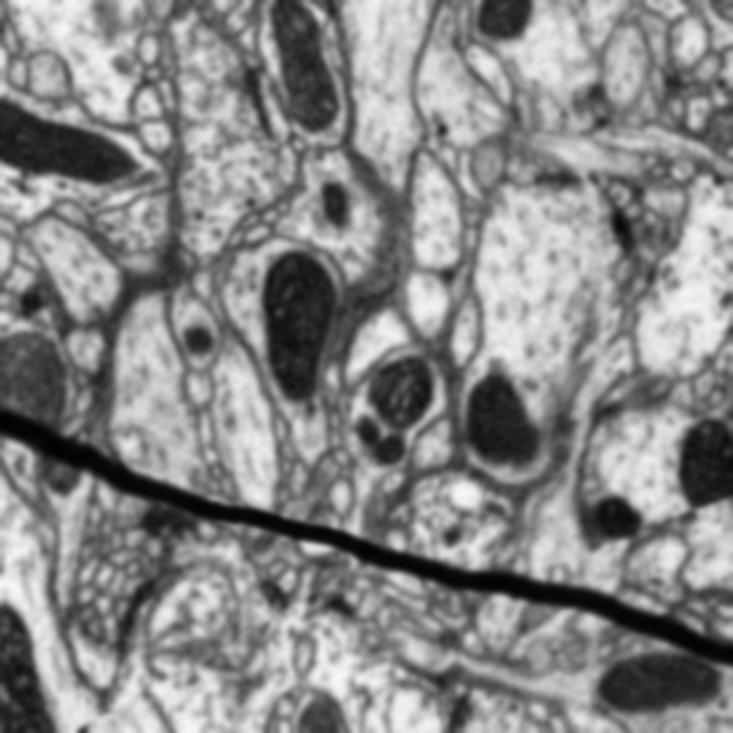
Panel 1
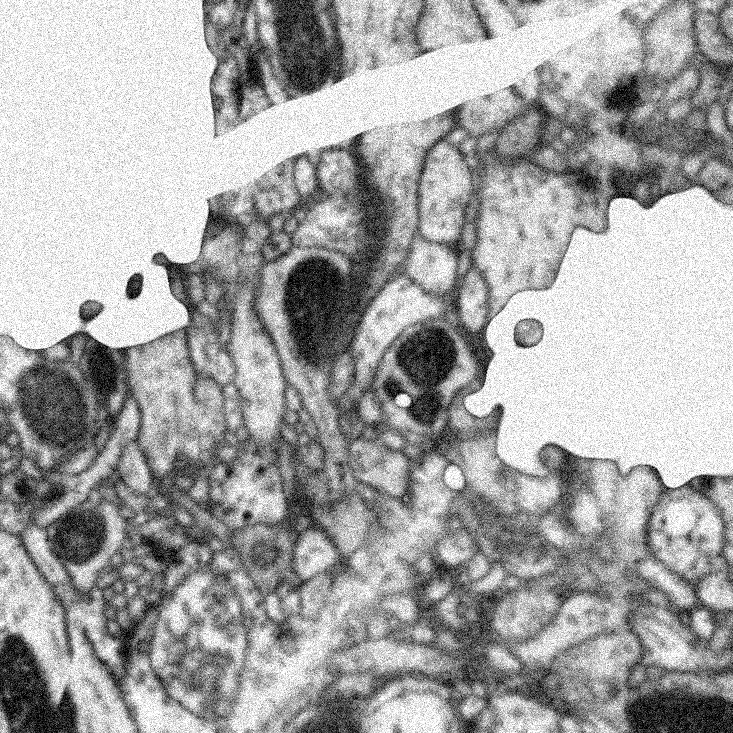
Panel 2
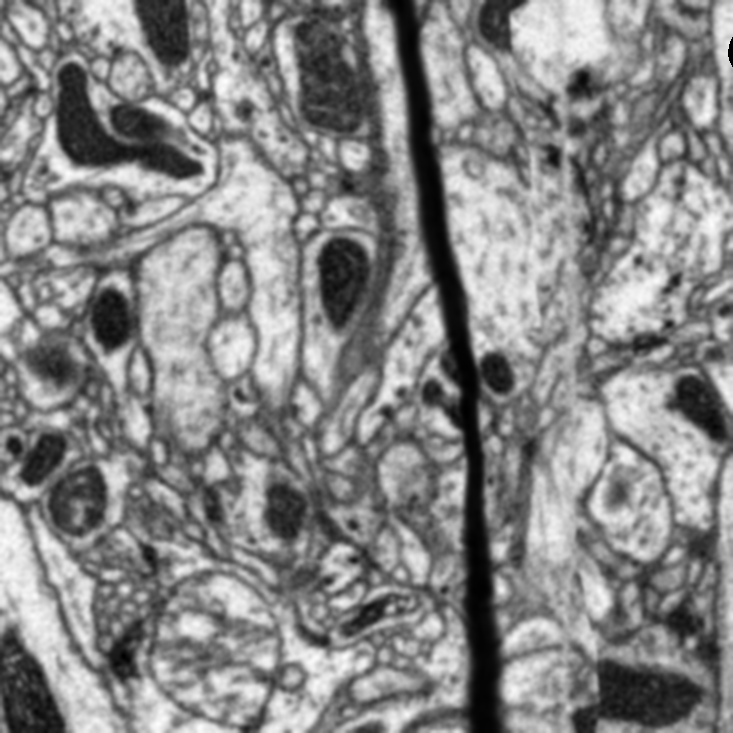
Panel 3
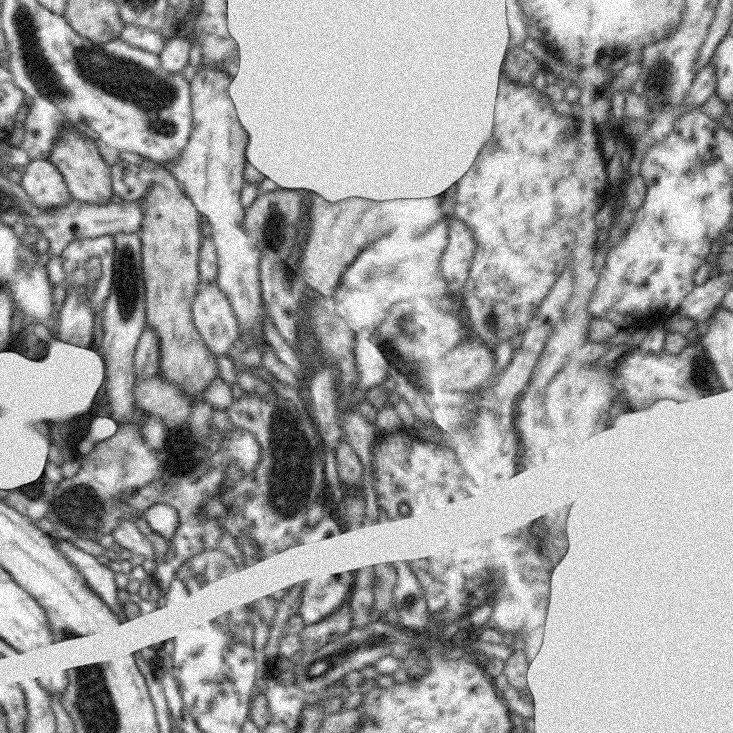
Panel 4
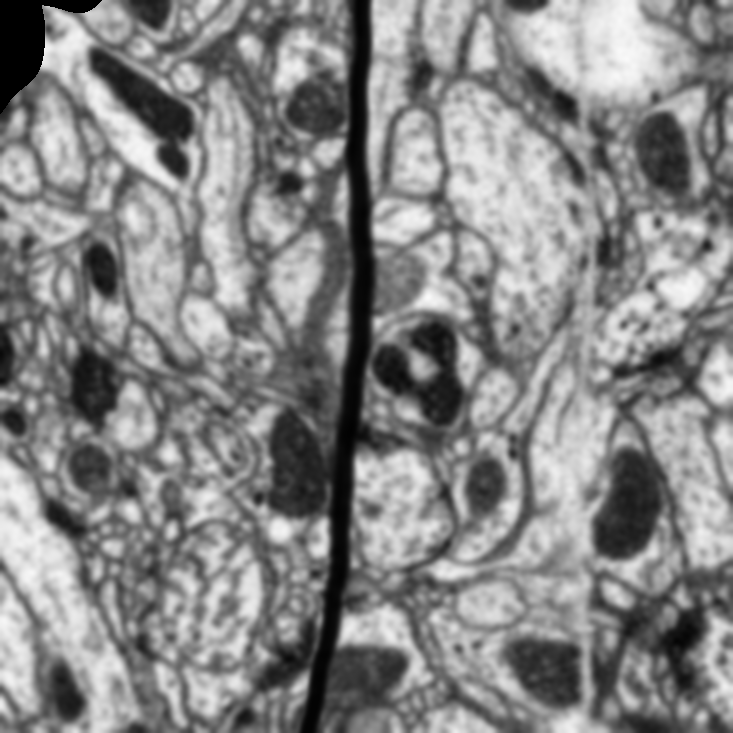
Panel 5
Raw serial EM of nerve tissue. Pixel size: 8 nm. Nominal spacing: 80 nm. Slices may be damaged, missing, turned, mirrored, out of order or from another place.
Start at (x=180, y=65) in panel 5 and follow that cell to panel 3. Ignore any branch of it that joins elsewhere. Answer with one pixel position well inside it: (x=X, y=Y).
(x=201, y=117)

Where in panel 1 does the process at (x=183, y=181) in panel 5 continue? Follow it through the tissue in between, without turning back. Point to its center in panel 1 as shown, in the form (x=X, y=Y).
(x=31, y=152)

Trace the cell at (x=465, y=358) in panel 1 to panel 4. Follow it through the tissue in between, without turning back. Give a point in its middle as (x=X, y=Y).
(x=457, y=260)

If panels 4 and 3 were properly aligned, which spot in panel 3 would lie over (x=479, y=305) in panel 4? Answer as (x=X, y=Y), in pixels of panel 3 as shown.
(x=479, y=352)

